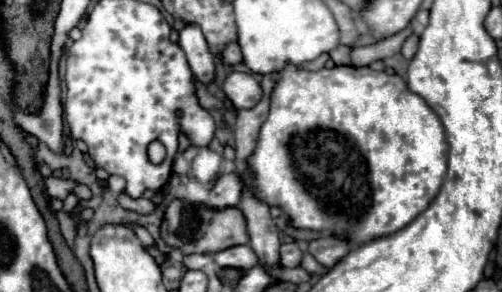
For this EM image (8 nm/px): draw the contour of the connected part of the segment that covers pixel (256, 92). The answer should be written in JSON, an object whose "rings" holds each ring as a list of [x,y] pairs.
{"rings":[[[229,72],[221,84],[221,90],[235,104],[235,108],[253,108],[261,100],[259,82],[247,72]]]}

